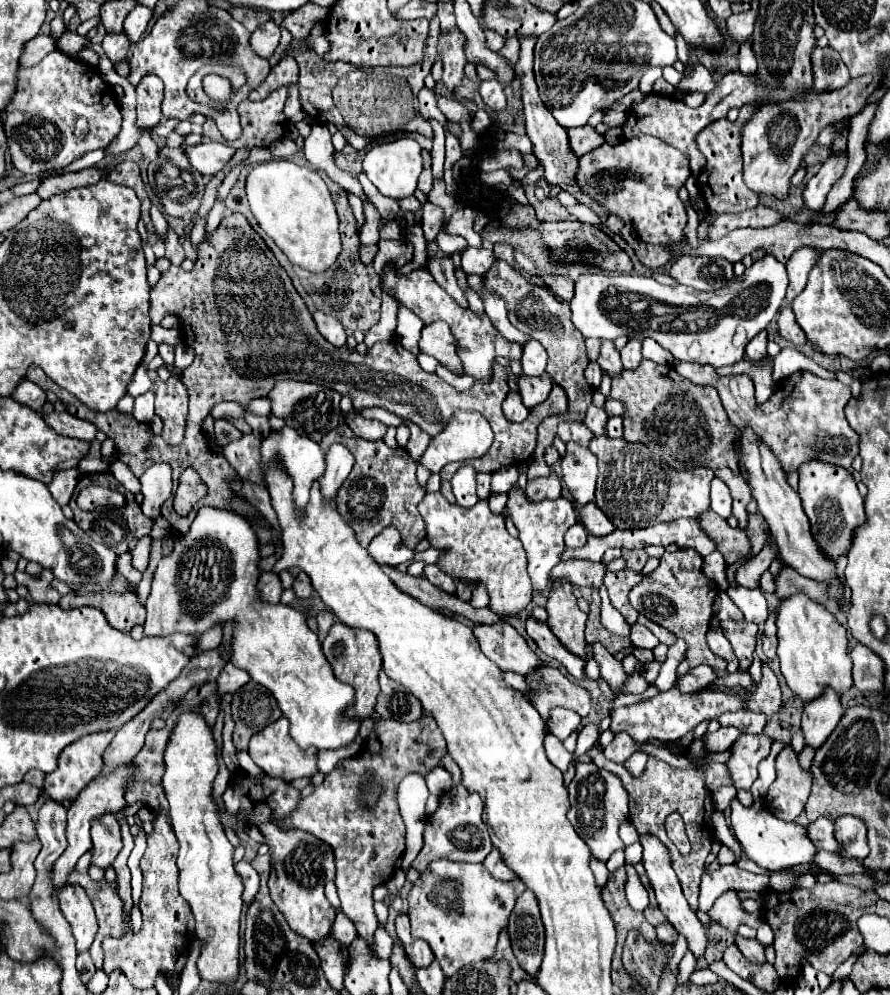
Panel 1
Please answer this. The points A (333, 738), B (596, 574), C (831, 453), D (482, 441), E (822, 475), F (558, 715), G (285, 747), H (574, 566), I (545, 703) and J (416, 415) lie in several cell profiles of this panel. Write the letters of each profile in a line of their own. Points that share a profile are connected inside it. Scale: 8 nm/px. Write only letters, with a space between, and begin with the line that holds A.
A
B H
C
D
E
F
G
I
J

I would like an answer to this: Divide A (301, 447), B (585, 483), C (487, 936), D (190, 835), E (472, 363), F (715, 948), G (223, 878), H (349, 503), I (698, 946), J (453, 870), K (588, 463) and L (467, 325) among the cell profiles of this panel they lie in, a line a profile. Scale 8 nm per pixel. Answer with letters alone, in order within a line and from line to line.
A
B K
C J
D G
E L
F
H
I

